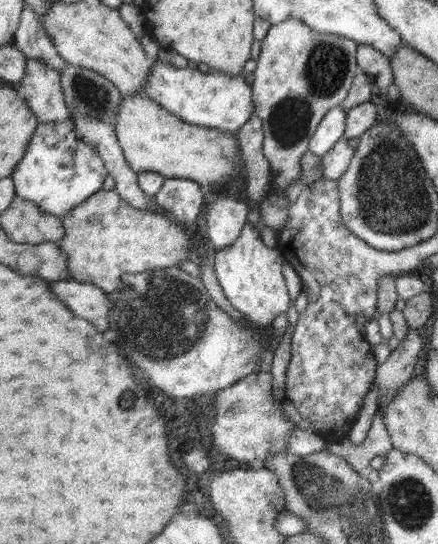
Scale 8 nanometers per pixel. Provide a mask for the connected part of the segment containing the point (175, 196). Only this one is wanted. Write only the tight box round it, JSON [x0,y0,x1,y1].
[153,178,203,234]

